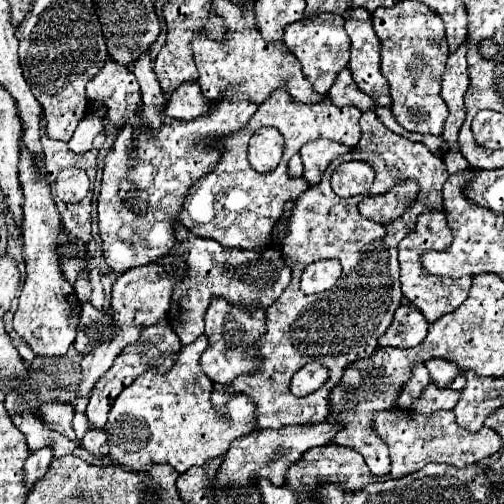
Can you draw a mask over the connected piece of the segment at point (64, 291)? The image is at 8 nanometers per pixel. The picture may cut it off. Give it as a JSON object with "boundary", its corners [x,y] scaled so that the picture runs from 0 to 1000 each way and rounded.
{"boundary":[[[46,272],[38,280],[38,363],[46,375],[46,510],[54,522],[54,546],[46,558],[38,605],[26,629],[26,649],[73,704],[129,704],[149,673],[149,653],[157,645],[161,601],[145,581],[145,569],[129,554],[117,514],[113,514],[113,466],[121,458],[121,427],[101,387],[101,363],[73,308],[65,308]]]}

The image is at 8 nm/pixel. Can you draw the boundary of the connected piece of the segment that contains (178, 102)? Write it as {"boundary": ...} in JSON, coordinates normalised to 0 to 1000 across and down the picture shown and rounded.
{"boundary":[[[359,165],[331,196],[323,228],[347,236],[387,236],[415,216],[415,200],[399,188],[391,165]]]}

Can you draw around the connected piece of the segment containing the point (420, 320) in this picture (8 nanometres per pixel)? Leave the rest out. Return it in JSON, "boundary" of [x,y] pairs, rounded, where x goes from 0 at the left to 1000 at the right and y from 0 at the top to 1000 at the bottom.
{"boundary":[[[796,605],[784,617],[780,641],[772,645],[772,653],[752,669],[752,685],[760,685],[760,688],[768,688],[768,685],[823,688],[843,673],[847,649],[851,649],[851,641],[823,609]]]}

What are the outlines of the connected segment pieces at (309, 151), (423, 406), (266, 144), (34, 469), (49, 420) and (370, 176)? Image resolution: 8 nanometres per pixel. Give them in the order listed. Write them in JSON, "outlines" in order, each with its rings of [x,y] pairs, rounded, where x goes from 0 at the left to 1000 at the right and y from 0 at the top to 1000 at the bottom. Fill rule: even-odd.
{"outlines":[[[[627,278],[625,284],[609,284],[597,292],[597,315],[601,315],[601,331],[605,331],[605,343],[601,351],[621,367],[621,363],[633,363],[637,359],[637,347],[641,339],[649,335],[649,327],[681,308],[681,304],[692,304],[696,296],[677,288],[677,284],[661,282],[657,278]]],[[[851,764],[839,780],[843,784],[835,784],[827,804],[819,804],[819,812],[827,812],[827,819],[859,819],[871,812],[899,812],[911,796],[911,776],[899,776],[891,768],[867,772],[867,768]]],[[[518,252],[494,280],[494,323],[506,339],[542,339],[562,304],[562,268],[542,252]]],[[[81,887],[73,895],[62,895],[54,915],[50,915],[50,958],[58,958],[58,970],[81,942],[89,942],[97,919],[105,911],[105,891],[101,887]]],[[[89,800],[89,804],[81,804],[77,823],[85,823],[89,839],[105,855],[117,855],[133,871],[153,871],[145,847],[141,847],[145,815],[149,815],[149,808],[141,800]]],[[[692,319],[692,323],[677,323],[661,339],[655,363],[673,391],[700,391],[700,387],[724,387],[736,375],[740,355],[744,355],[744,339],[732,323]]]]}

